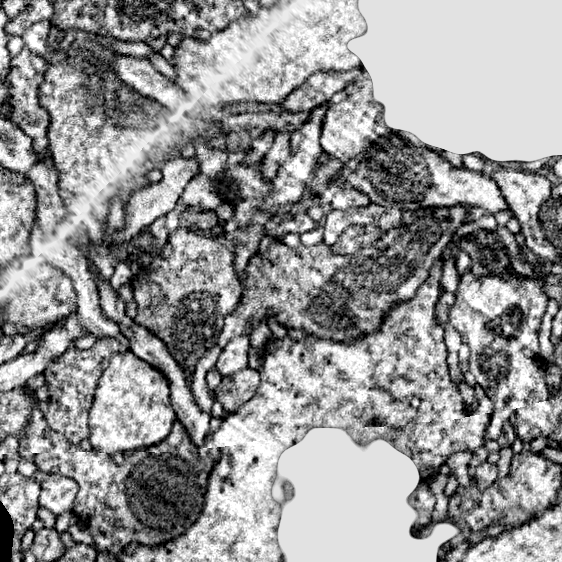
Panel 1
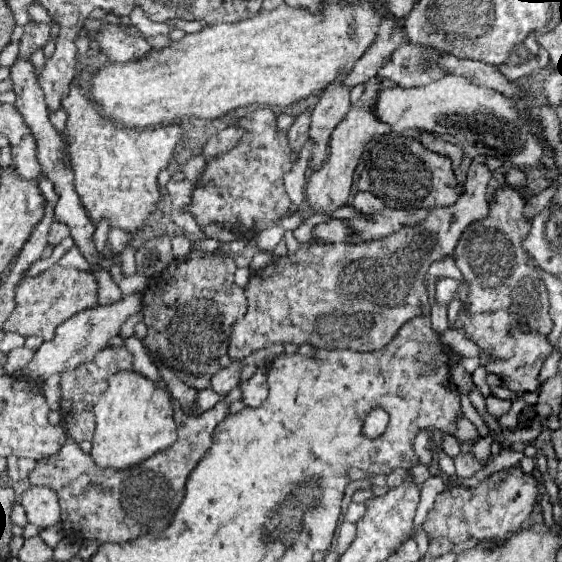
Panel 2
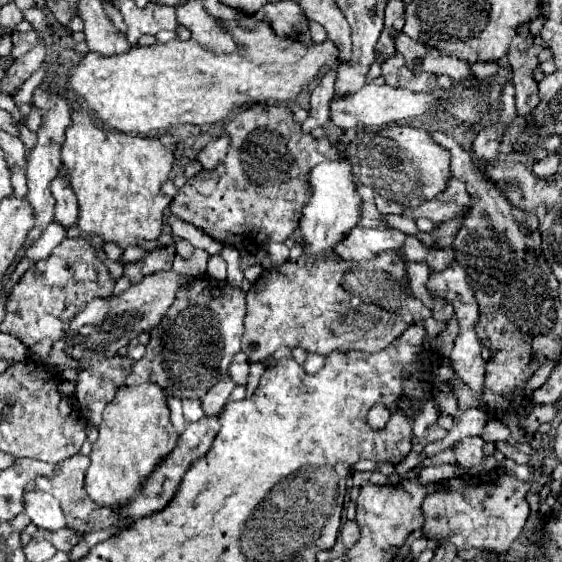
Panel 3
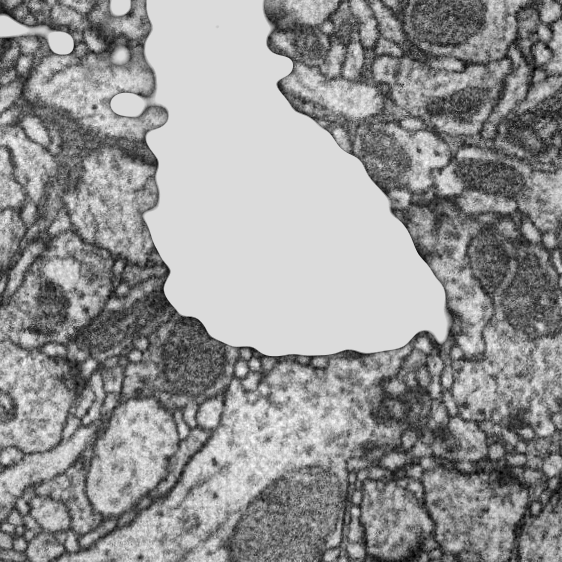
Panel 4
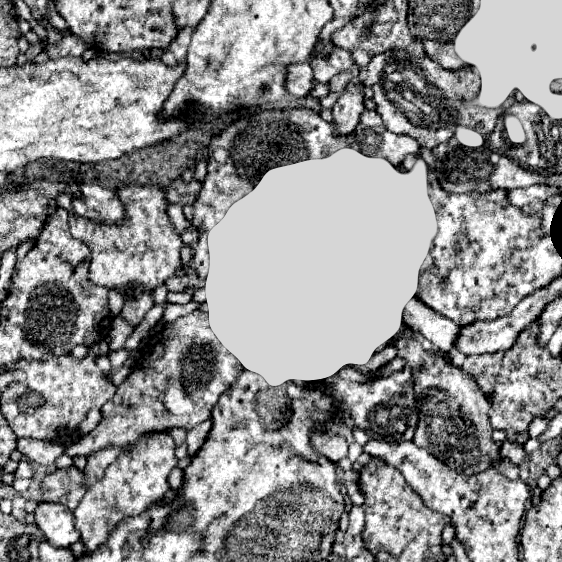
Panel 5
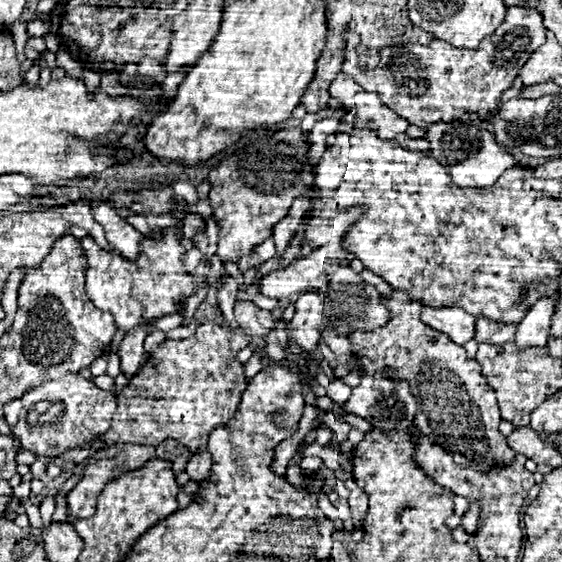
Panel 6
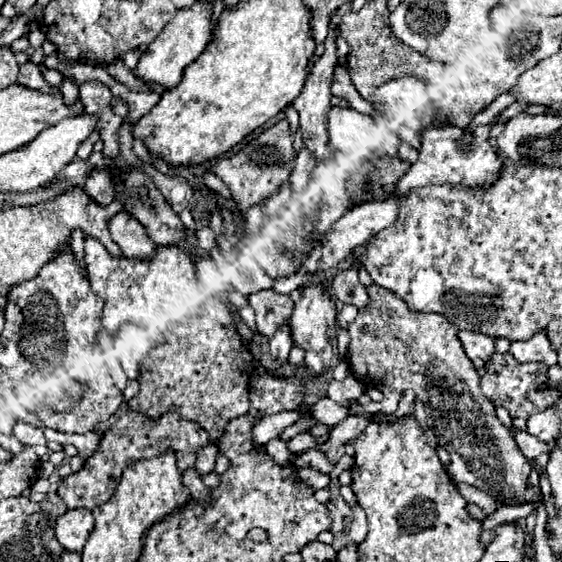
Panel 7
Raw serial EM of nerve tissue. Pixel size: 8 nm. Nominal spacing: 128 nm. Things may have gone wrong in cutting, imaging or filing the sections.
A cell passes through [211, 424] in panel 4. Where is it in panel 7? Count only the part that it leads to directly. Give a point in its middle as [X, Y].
[205, 464]

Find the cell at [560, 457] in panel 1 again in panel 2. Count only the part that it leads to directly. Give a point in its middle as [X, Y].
[507, 459]

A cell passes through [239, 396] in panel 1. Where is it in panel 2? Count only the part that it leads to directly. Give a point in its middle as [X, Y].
[255, 389]

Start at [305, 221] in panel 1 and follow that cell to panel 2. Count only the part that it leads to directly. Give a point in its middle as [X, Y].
[335, 230]

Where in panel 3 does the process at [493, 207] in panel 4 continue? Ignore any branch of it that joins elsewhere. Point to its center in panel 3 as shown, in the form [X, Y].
[451, 205]

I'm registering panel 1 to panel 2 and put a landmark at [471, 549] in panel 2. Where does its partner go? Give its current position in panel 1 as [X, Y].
[490, 541]

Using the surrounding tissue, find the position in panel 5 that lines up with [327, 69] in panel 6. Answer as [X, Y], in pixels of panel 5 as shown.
[327, 54]

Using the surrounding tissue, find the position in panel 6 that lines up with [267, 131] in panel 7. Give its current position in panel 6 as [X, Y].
[273, 141]

